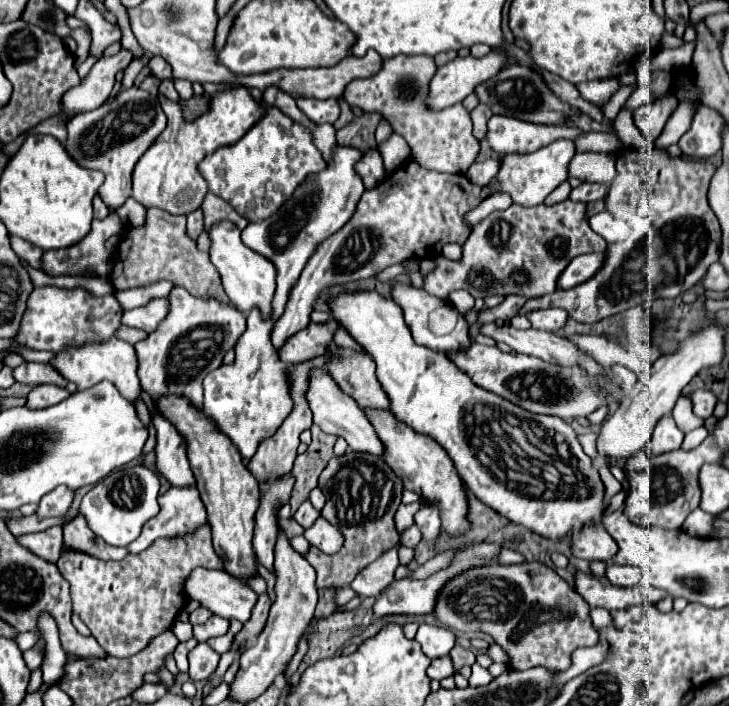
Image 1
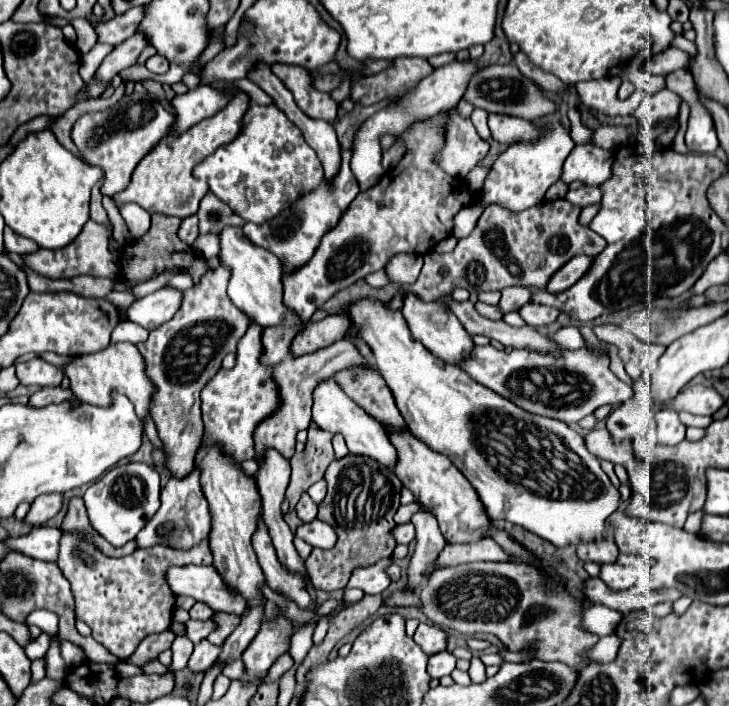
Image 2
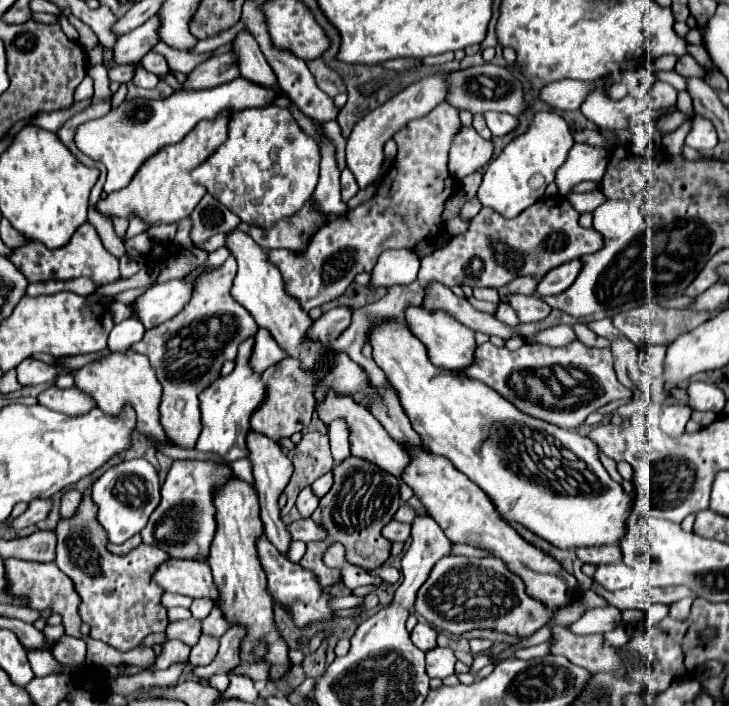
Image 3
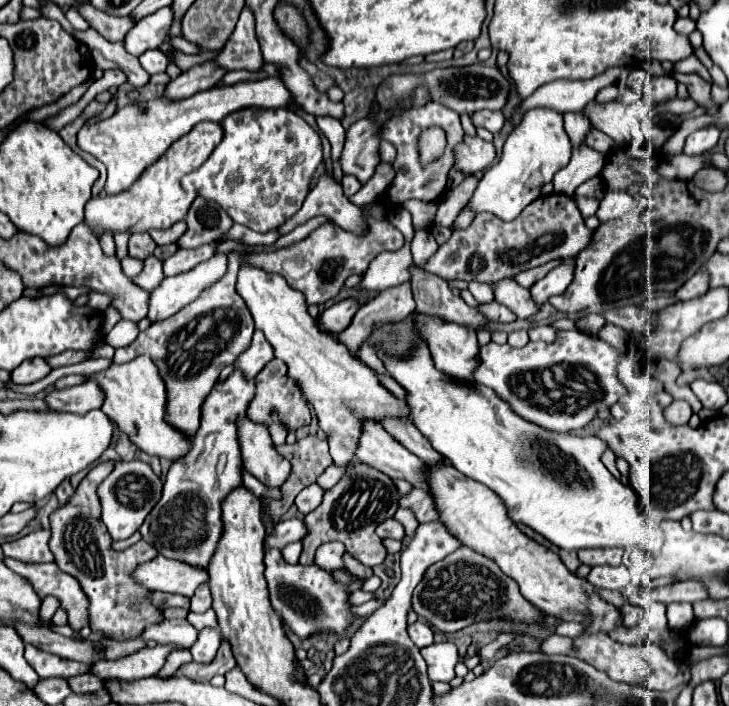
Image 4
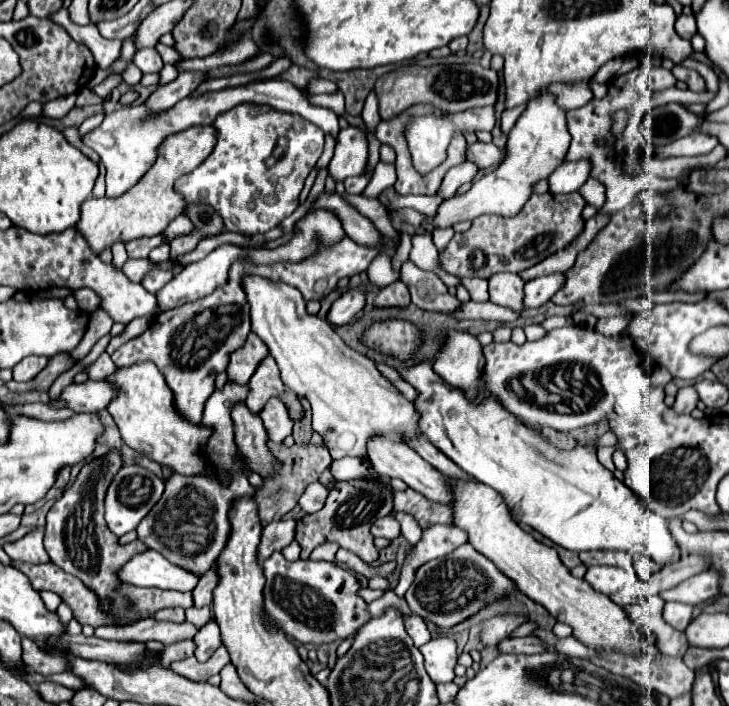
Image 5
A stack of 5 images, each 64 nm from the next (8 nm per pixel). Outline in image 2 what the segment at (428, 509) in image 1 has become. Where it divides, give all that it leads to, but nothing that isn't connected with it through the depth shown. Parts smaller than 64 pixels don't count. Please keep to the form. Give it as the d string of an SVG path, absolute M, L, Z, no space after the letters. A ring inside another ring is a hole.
M418 510L412 516L412 524L416 526L416 552L412 554L408 568L408 586L420 588L424 580L422 572L432 566L440 550L446 546L446 540L438 528L436 516L432 516L432 512L428 510Z

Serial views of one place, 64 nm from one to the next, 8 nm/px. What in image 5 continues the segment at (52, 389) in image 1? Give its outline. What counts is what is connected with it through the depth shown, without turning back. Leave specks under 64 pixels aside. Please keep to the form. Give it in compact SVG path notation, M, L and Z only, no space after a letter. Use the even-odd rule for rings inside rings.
M86 380L84 384L70 384L56 398L66 404L66 408L74 412L100 412L108 406L108 402L116 396L116 388L106 380L94 382Z

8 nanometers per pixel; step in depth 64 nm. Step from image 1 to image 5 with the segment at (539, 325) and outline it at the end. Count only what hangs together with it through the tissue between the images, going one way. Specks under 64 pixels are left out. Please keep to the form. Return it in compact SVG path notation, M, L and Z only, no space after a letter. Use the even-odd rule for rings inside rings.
M496 274L488 280L490 302L512 308L514 312L524 312L524 282L518 274Z

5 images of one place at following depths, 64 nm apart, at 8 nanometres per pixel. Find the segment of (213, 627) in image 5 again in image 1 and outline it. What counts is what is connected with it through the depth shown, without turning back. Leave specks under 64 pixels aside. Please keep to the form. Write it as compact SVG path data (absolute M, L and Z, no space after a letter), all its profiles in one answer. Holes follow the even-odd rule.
M206 642L198 644L188 654L188 658L190 658L190 670L188 670L188 674L190 674L192 682L198 682L198 680L206 682L216 672L218 662L220 662L220 654L214 652Z

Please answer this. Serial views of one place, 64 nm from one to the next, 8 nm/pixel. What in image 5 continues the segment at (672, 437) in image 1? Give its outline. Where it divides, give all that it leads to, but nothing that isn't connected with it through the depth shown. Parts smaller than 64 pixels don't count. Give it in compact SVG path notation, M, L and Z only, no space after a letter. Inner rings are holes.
M688 386L688 388L678 390L676 402L672 404L672 410L676 414L690 414L696 408L696 402L698 402L698 394L696 394L694 386Z

